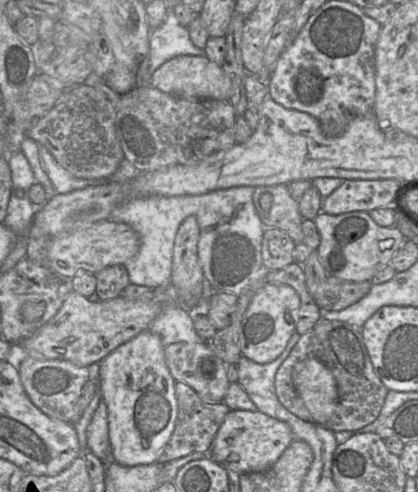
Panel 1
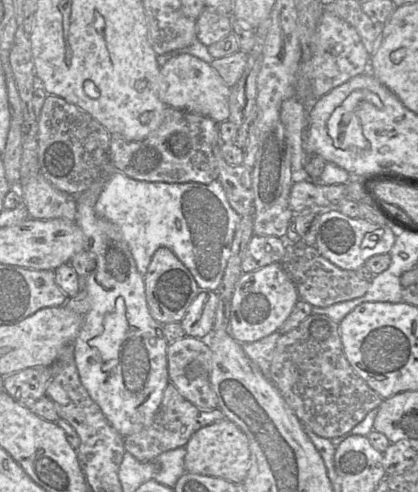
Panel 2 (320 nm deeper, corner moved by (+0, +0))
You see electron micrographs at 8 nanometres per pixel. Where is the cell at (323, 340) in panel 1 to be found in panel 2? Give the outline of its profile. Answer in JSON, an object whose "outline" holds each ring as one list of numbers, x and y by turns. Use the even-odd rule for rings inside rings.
{"outline":[[310,314,296,328,280,335,269,379,302,424,328,439,349,432,384,400,353,369,344,352,339,324,326,314]]}

